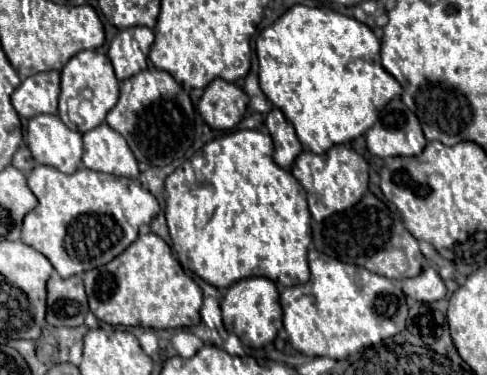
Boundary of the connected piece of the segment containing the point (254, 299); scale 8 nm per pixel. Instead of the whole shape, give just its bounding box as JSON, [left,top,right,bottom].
[221,277,283,349]

